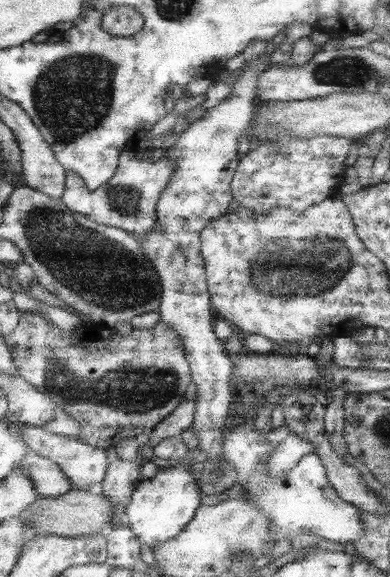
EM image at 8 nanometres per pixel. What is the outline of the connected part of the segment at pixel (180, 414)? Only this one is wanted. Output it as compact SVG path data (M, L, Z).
M197 394L193 399L186 399L182 406L178 408L170 417L168 417L161 425L158 425L154 432L150 435L150 442L141 446L139 451L140 458L145 460L152 458L152 450L163 438L170 438L174 435L182 435L196 420L196 403L199 400Z

